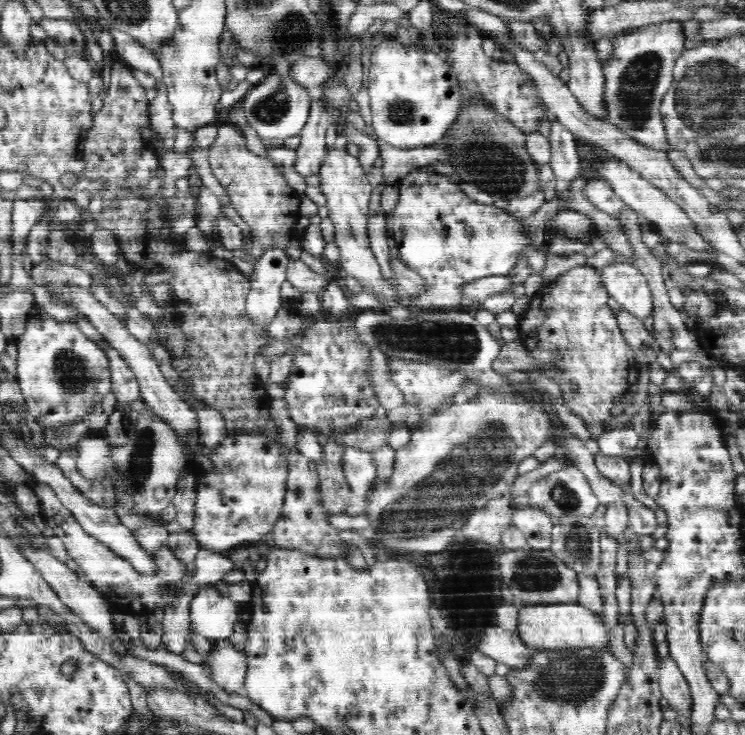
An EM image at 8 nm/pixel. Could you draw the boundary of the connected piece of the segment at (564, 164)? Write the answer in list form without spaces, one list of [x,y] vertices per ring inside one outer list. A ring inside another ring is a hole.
[[[552,118],[551,122],[552,131],[549,142],[552,156],[549,165],[556,176],[556,198],[566,198],[574,177],[581,176],[582,166],[578,157],[578,144],[574,134],[561,122]]]

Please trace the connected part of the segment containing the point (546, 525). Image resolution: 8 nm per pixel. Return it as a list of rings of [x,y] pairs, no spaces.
[[[531,506],[516,510],[514,512],[514,526],[524,532],[526,540],[532,548],[536,548],[536,550],[550,548],[552,520],[543,510]]]

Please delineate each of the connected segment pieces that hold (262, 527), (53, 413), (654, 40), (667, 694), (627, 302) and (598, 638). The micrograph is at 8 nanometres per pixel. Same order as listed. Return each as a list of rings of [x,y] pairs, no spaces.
[[[260,432],[234,433],[227,435],[214,452],[208,452],[216,470],[198,480],[198,488],[196,488],[198,500],[195,500],[195,518],[191,529],[200,547],[227,555],[228,550],[242,546],[246,542],[256,542],[274,528],[280,518],[287,491],[289,462],[286,457],[286,447],[282,452],[272,439],[274,439],[272,436]]]
[[[32,311],[24,334],[17,338],[13,352],[16,354],[16,380],[19,383],[28,414],[31,414],[42,427],[60,428],[88,416],[92,410],[101,405],[102,398],[112,392],[110,360],[106,352],[86,338],[73,321],[58,322],[42,311]]]
[[[664,21],[630,29],[630,34],[614,40],[614,54],[606,64],[606,106],[608,122],[623,135],[644,147],[667,152],[671,148],[660,112],[662,96],[672,86],[676,60],[685,48],[684,29],[678,21]]]
[[[670,656],[659,664],[659,686],[665,707],[675,710],[679,715],[690,714],[693,702],[691,690]]]
[[[612,264],[599,270],[608,294],[621,308],[648,320],[653,313],[653,300],[646,277],[633,264]]]
[[[578,602],[523,606],[518,612],[517,636],[537,651],[602,651],[609,647],[610,639],[603,615]]]

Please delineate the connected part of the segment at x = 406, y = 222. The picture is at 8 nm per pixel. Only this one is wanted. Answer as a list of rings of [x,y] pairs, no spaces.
[[[417,167],[402,177],[398,206],[392,211],[392,237],[397,244],[400,260],[407,268],[416,272],[423,282],[423,287],[410,298],[411,306],[416,310],[450,310],[458,304],[468,303],[464,298],[464,286],[478,279],[492,276],[507,276],[519,263],[526,261],[530,273],[541,274],[546,265],[544,246],[534,247],[526,237],[522,223],[514,215],[496,206],[486,206],[474,202],[460,190],[450,176],[430,172]]]

